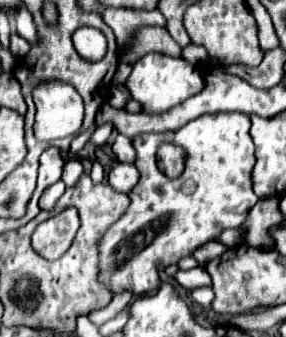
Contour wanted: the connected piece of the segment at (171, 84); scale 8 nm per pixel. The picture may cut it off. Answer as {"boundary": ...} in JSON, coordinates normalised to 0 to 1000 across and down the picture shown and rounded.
{"boundary":[[[524,154],[503,172],[490,172],[462,196],[462,220],[441,243],[441,267],[455,273],[455,285],[483,297],[503,315],[503,332],[517,338],[580,332],[587,320],[636,309],[650,291],[699,273],[706,255],[713,255],[706,196],[671,196],[636,172],[608,172],[594,160],[559,160],[559,154]]]}

